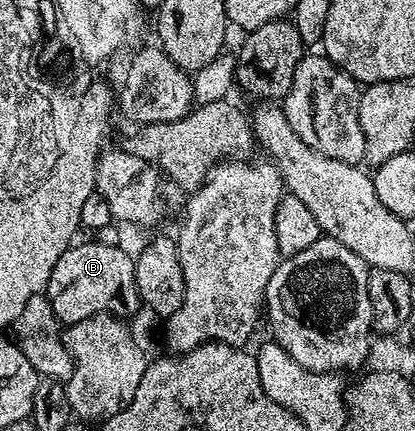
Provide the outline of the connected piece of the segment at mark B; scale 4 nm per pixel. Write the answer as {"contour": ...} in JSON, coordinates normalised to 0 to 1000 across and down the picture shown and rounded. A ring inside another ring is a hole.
{"contour":[[[190,557],[164,571],[159,585],[137,603],[137,613],[128,613],[128,631],[113,652],[108,680],[145,749],[193,747],[214,733],[251,724],[280,733],[308,733],[306,729],[325,729],[340,719],[340,694],[325,638],[325,601],[282,568],[241,557],[227,557],[227,561]]]}

